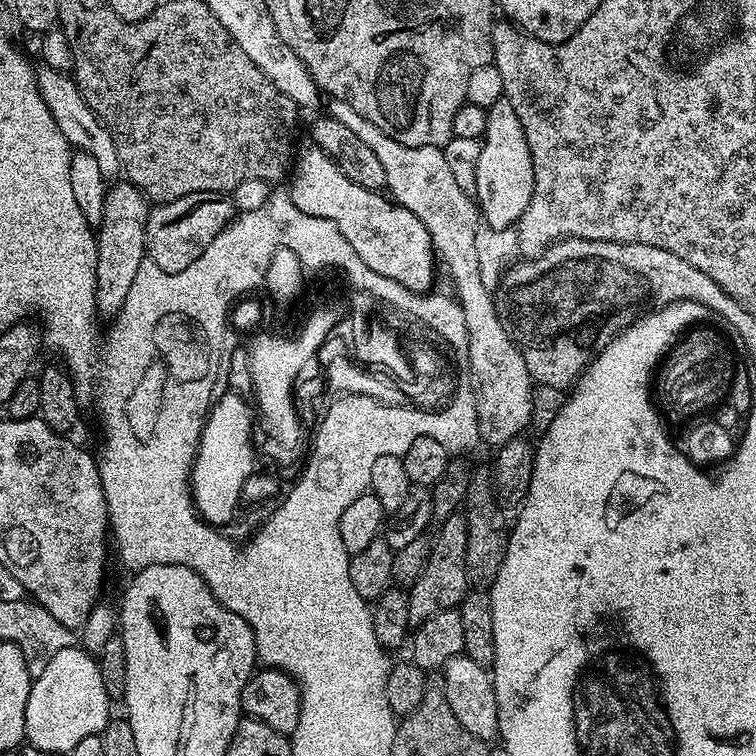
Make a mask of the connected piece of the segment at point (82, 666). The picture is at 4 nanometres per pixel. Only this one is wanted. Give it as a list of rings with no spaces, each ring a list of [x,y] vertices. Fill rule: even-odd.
[[[80,646],[59,650],[41,676],[32,681],[30,698],[26,698],[24,739],[41,754],[71,754],[82,738],[103,733],[111,708],[114,704],[106,694],[106,686],[102,686],[97,657]]]

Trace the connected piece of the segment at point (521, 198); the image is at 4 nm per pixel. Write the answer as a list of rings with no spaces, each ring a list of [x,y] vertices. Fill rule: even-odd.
[[[501,99],[488,109],[488,121],[477,164],[477,188],[474,199],[480,215],[489,229],[510,228],[530,206],[534,194],[534,170],[530,158],[530,146],[524,137],[522,122],[514,114],[514,106]]]

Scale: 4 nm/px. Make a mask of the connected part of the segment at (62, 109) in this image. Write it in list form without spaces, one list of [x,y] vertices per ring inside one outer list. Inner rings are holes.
[[[41,67],[36,74],[38,90],[42,94],[42,102],[50,106],[50,114],[54,114],[54,122],[58,122],[58,130],[67,138],[73,149],[90,154],[98,162],[98,170],[106,178],[112,178],[115,172],[121,171],[122,165],[118,158],[118,150],[110,130],[104,128],[104,123],[90,110],[86,98],[78,90],[75,79],[67,72],[55,72],[53,68]]]

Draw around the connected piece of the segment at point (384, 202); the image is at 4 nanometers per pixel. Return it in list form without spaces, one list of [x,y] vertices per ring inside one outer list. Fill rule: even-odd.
[[[309,147],[309,152],[299,153],[294,167],[290,172],[290,181],[292,180],[292,192],[290,188],[290,200],[294,205],[295,211],[305,212],[314,218],[322,218],[329,224],[338,226],[342,238],[354,246],[356,260],[361,265],[370,266],[377,274],[386,275],[398,282],[410,292],[424,294],[433,286],[432,284],[432,260],[434,264],[434,249],[430,234],[426,234],[426,226],[410,210],[406,210],[401,204],[380,192],[371,192],[346,178],[342,170],[333,160],[328,157],[321,148]]]

